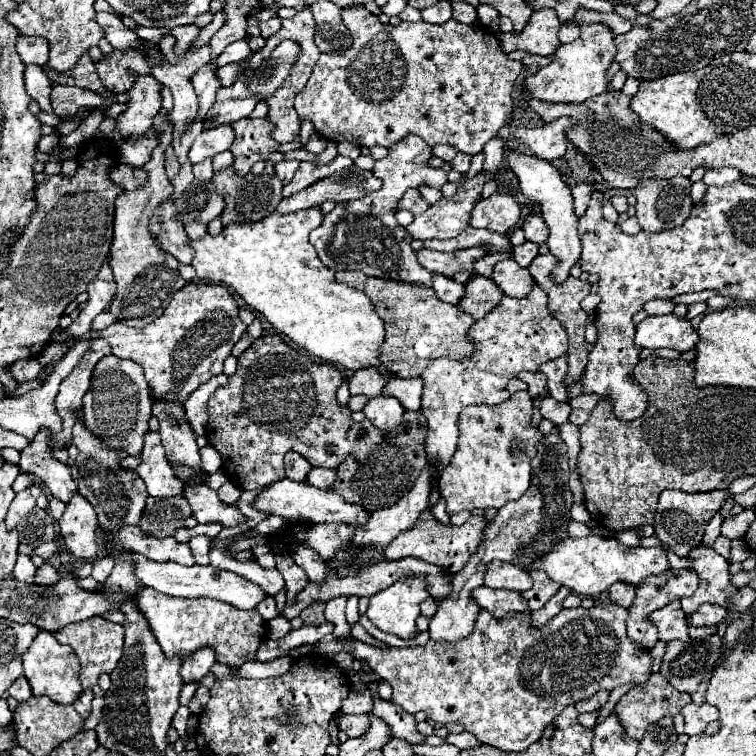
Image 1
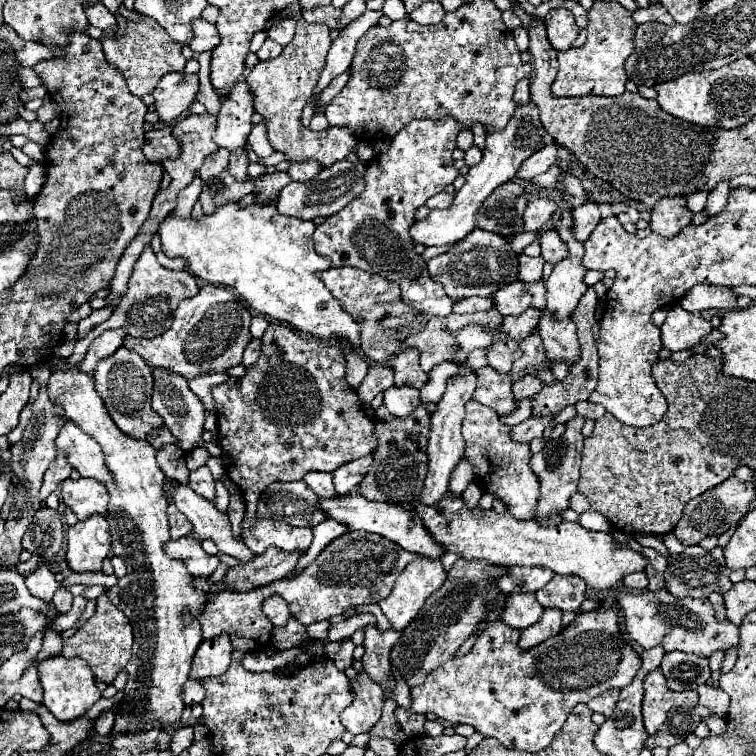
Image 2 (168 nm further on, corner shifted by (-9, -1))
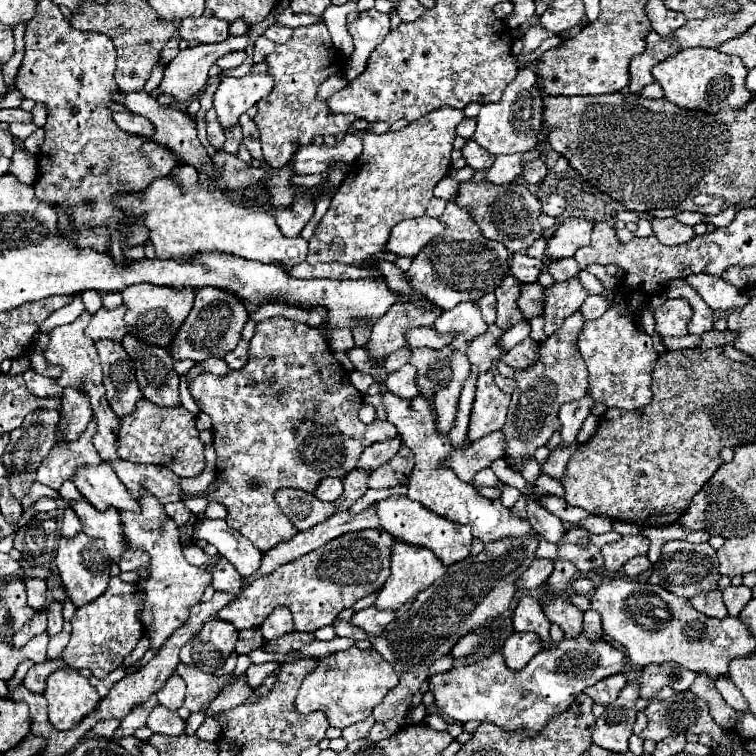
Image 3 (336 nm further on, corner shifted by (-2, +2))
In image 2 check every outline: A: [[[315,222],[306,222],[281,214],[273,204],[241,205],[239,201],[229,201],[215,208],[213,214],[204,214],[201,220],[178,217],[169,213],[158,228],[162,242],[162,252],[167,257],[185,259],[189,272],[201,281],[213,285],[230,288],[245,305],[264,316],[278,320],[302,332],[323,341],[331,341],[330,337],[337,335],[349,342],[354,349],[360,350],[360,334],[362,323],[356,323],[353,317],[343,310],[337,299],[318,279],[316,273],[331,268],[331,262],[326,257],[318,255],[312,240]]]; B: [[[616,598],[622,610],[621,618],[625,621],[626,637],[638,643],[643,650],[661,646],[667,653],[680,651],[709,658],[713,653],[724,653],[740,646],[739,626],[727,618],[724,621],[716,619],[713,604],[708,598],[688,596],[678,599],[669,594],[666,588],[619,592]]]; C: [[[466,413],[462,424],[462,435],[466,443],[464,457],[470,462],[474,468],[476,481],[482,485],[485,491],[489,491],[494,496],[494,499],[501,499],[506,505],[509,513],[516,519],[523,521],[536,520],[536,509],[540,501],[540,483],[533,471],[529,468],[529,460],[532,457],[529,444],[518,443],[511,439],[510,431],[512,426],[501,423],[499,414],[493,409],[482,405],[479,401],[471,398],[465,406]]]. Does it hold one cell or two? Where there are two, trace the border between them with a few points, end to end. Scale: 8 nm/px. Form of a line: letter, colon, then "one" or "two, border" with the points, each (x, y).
A: one
B: one
C: one

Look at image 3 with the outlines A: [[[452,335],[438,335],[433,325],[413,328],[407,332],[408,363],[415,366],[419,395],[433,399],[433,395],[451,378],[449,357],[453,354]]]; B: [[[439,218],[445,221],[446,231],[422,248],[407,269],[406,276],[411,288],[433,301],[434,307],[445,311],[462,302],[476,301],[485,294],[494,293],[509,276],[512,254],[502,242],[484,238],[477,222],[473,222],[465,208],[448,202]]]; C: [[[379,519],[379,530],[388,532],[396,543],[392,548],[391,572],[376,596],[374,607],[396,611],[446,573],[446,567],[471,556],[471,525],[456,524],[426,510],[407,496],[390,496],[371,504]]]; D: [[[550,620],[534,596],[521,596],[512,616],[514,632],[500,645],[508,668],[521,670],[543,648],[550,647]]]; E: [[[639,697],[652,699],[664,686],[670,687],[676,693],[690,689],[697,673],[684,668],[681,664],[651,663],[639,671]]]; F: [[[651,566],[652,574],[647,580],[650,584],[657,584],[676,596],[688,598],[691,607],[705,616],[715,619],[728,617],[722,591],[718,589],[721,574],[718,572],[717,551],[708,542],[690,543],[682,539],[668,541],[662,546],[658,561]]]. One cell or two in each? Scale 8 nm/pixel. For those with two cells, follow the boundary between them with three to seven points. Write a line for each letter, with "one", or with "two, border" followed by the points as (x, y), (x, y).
A: two, border (450, 345), (445, 345), (441, 348), (429, 346), (409, 347)
B: one
C: two, border (396, 541), (422, 545), (429, 549), (446, 566)
D: two, border (515, 631), (532, 631), (541, 640), (543, 647)
E: one
F: two, border (717, 589), (699, 591), (688, 598)

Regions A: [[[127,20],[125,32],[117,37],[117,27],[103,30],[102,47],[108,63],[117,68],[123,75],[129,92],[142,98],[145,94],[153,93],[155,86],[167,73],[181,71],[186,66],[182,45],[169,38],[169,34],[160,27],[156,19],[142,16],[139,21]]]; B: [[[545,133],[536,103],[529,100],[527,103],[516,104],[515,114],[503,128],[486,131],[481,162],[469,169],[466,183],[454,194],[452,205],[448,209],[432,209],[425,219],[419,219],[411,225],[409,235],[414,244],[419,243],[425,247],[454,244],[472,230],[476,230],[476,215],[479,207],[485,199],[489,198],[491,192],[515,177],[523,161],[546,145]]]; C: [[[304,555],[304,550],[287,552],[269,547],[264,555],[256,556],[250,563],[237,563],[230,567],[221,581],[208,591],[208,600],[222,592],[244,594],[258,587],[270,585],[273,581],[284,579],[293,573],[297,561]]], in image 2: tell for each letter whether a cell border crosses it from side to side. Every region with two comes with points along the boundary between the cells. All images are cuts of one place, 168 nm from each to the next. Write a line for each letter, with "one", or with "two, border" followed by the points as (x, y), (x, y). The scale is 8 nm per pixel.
A: one
B: one
C: one

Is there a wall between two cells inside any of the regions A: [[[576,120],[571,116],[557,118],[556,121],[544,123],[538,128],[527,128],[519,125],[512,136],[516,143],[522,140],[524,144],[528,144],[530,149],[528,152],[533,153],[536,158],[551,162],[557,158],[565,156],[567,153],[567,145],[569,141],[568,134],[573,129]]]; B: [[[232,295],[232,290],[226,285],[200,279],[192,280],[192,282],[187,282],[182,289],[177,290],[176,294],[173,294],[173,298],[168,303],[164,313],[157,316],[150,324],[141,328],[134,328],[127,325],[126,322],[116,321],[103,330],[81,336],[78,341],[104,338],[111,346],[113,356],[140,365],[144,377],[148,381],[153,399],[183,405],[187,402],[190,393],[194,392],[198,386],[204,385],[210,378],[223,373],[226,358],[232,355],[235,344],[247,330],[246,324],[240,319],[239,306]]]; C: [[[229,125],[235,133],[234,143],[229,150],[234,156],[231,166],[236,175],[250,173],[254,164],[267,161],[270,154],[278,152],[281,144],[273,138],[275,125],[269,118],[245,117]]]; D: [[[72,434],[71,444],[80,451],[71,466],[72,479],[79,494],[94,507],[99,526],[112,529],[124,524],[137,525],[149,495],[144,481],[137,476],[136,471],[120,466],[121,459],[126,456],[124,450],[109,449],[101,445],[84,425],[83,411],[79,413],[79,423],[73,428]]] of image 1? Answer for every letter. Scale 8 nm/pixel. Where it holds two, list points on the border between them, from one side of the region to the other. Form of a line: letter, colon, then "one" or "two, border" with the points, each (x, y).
A: one
B: one
C: one
D: one

